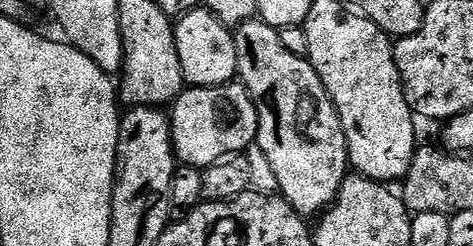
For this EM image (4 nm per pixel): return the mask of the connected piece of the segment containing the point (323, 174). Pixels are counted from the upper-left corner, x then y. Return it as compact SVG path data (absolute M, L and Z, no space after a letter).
M253 19L243 24L239 24L233 29L234 45L236 46L236 62L238 63L237 79L248 90L248 94L252 98L252 102L256 106L256 114L258 115L258 138L256 143L260 146L260 150L264 150L264 155L268 157L268 162L272 166L272 170L276 173L276 182L278 183L278 192L286 201L297 210L298 215L303 218L314 218L326 211L333 204L338 196L338 191L342 185L342 181L348 175L348 157L346 154L346 135L342 129L342 123L338 117L336 106L332 102L332 98L328 94L328 90L324 86L324 82L320 82L320 74L316 74L316 70L310 65L309 59L305 56L297 56L292 54L292 50L288 50L282 41L282 33L277 28L268 26L263 20Z

